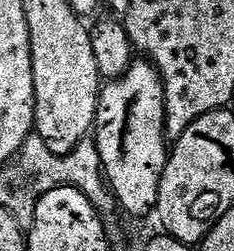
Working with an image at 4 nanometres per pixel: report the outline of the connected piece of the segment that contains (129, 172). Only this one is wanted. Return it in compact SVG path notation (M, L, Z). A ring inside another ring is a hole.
M135 62L120 80L111 80L101 85L98 93L98 113L94 119L92 139L98 148L102 171L107 185L116 201L130 216L146 216L158 206L160 182L168 159L168 137L166 134L166 91L158 69L149 62Z

